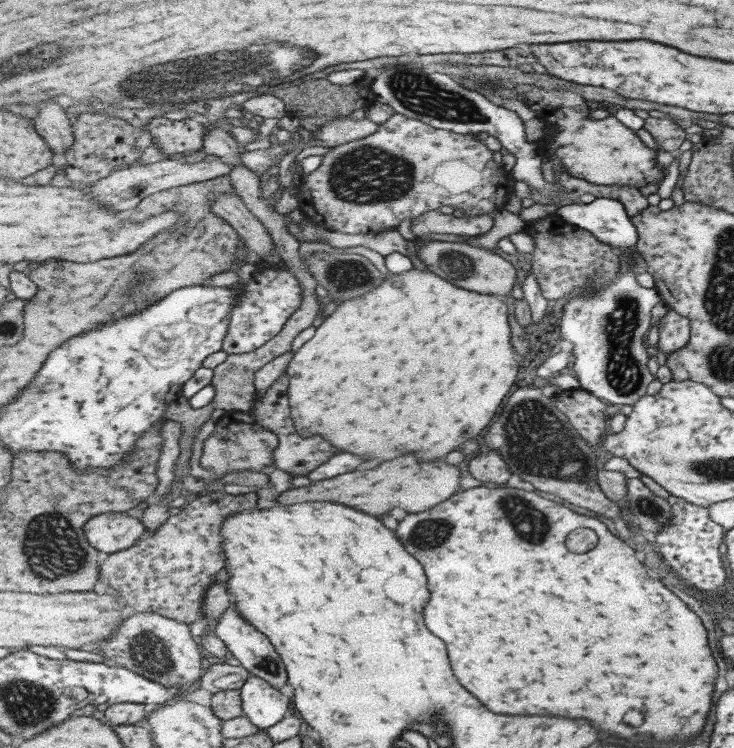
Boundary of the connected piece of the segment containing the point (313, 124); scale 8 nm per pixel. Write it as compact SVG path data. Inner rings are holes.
M364 76L360 81L351 84L336 85L327 79L304 80L298 85L282 89L269 90L271 95L281 98L285 102L287 113L298 119L301 128L310 133L318 130L327 122L349 116L354 110L364 107L367 102L374 102L376 95L371 90L375 78Z

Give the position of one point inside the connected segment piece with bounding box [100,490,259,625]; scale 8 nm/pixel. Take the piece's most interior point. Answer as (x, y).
(168, 573)

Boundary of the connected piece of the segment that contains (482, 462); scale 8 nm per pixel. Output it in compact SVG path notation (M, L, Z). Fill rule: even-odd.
M492 449L487 453L479 452L469 462L468 472L477 481L492 482L496 486L505 485L512 474L501 453Z

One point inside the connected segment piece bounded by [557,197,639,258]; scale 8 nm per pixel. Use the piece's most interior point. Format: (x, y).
(608, 219)

